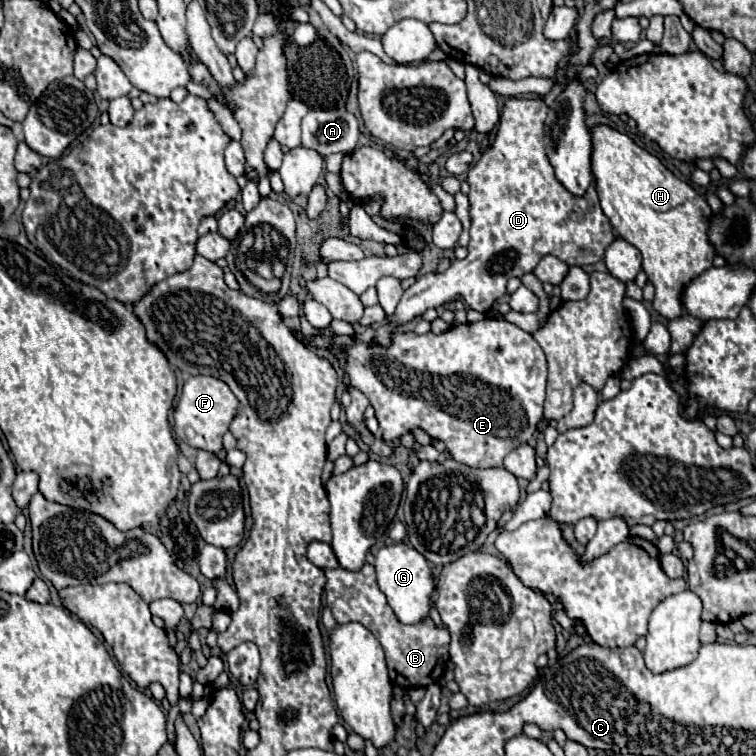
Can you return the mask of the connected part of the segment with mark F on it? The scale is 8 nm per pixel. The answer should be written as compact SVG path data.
M192 376L184 382L182 396L174 408L174 432L188 446L218 454L222 450L222 436L236 414L238 400L226 382L212 376Z

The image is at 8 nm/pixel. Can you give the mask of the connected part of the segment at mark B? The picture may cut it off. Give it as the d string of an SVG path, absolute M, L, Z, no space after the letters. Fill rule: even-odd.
M366 564L358 572L348 572L344 568L328 568L326 574L326 600L338 624L346 622L360 622L366 626L386 652L386 666L390 672L390 680L394 686L412 688L412 686L428 686L438 682L444 674L444 666L448 662L448 644L450 634L448 630L436 628L432 620L424 620L414 626L406 626L398 622L392 608L386 602L384 592L378 588L376 572L370 564Z

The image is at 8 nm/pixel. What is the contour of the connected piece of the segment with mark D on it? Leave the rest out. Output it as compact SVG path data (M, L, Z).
M510 98L504 104L498 130L494 134L492 146L482 152L482 158L474 168L468 172L468 184L470 184L470 242L468 242L468 256L464 260L454 260L452 266L446 272L430 272L424 276L418 276L416 282L404 292L402 300L398 302L394 314L390 314L386 320L388 324L380 326L372 338L378 346L390 346L392 334L398 326L412 322L414 318L422 316L428 308L438 308L444 302L450 302L454 298L464 298L466 304L472 310L488 312L492 302L500 300L506 294L506 282L512 276L524 276L536 268L540 258L552 254L566 262L568 266L588 266L596 264L604 258L604 250L614 240L612 226L606 218L606 214L600 208L596 188L590 186L584 198L572 196L566 192L560 182L554 178L554 170L546 158L544 152L544 122L546 122L548 106L542 98Z

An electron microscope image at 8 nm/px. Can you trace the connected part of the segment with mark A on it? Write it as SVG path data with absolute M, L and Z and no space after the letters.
M310 110L302 120L302 146L328 158L336 152L350 154L358 144L358 120L348 110Z

